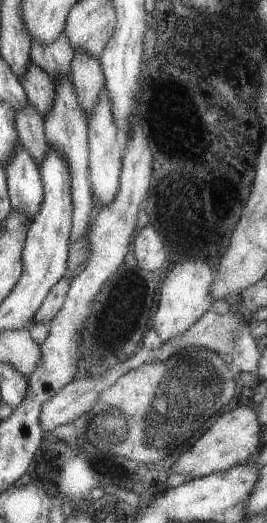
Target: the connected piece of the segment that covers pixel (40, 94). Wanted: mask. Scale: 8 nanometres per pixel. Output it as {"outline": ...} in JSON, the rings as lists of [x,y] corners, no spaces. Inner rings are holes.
{"outline":[[[32,61],[30,68],[22,75],[21,83],[26,89],[28,101],[45,117],[56,100],[56,85],[52,77]]]}

